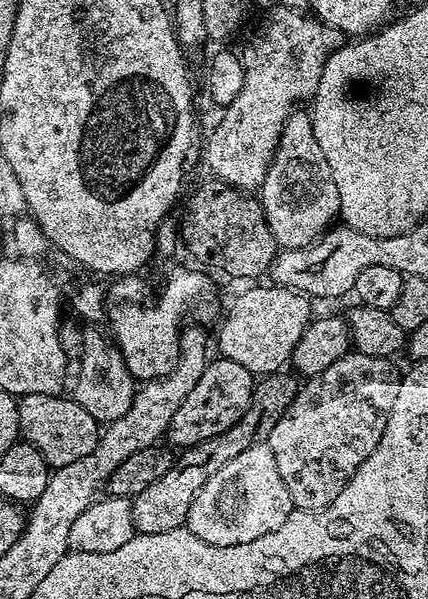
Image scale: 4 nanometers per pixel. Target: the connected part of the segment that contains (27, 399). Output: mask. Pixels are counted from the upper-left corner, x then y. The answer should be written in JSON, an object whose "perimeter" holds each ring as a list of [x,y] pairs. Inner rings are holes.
{"perimeter":[[[22,395],[19,399],[21,409],[20,438],[30,443],[48,461],[50,468],[71,465],[71,461],[79,461],[79,457],[87,457],[91,449],[95,449],[99,434],[99,424],[83,405],[79,405],[71,397],[60,395]]]}

